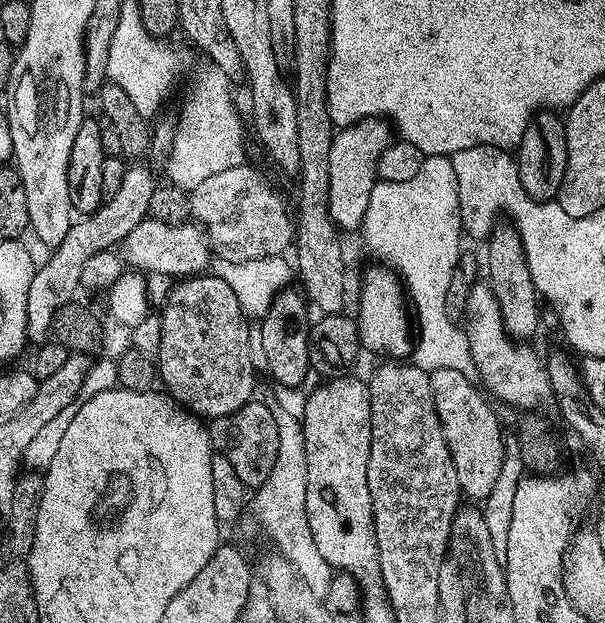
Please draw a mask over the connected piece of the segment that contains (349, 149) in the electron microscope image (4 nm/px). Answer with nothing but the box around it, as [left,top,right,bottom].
[328,118,393,231]

